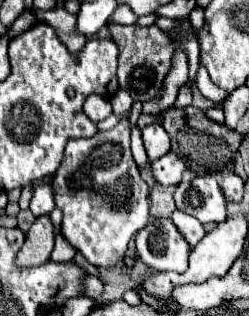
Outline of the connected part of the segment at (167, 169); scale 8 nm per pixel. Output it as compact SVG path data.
M169 151L161 159L153 161L151 169L153 169L153 177L157 183L179 185L183 173L187 171L187 165L185 165L185 161L181 161L181 157L177 157L173 151Z

